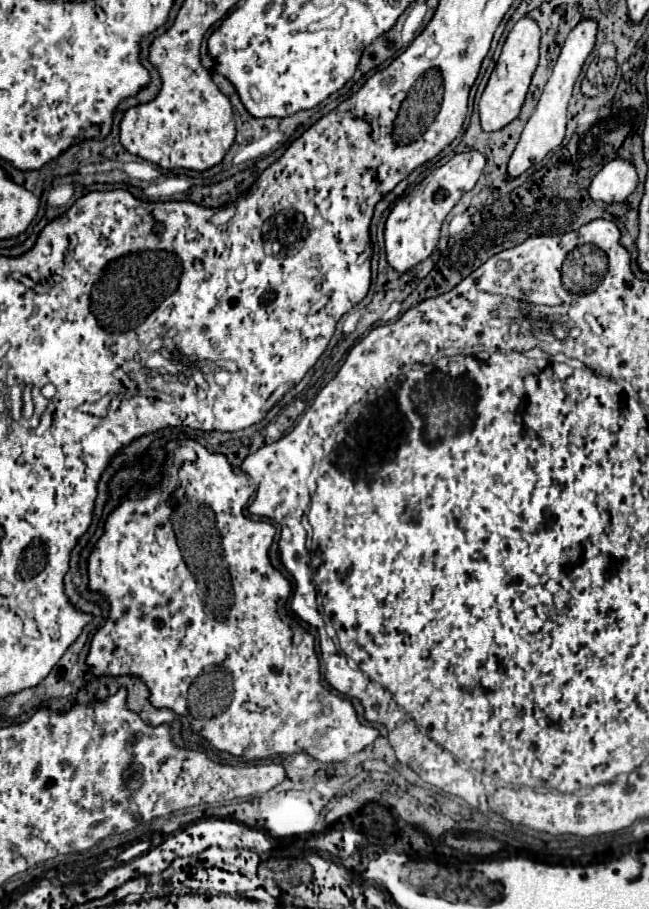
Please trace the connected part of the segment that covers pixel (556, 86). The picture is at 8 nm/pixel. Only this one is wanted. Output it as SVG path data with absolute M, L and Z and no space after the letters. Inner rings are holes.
M582 21L570 31L566 43L562 47L562 53L556 61L556 67L552 71L552 77L548 79L548 83L542 91L542 97L540 97L532 117L528 119L528 123L520 135L520 141L508 161L508 169L506 169L508 179L520 177L524 171L528 171L534 165L534 161L542 161L546 157L546 153L550 153L552 149L556 149L562 143L564 131L566 131L566 107L568 107L568 101L572 95L572 87L582 71L586 57L590 55L592 47L594 47L594 39L596 39L596 23L594 21Z

